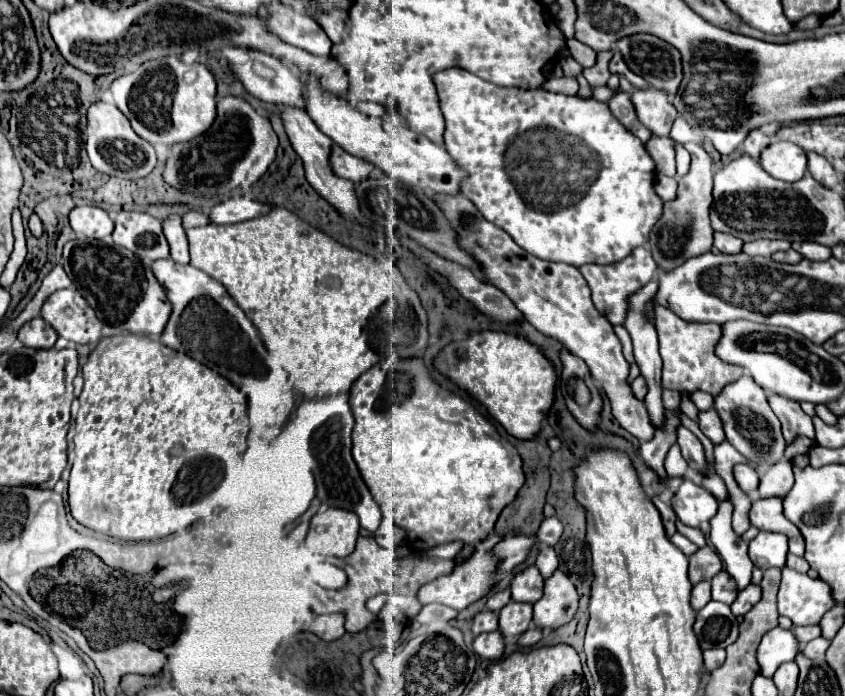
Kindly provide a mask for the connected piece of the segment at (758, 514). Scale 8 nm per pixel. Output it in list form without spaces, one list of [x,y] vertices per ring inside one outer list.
[[[772,496],[772,498],[762,498],[752,502],[748,518],[750,518],[750,524],[756,526],[758,530],[766,530],[766,532],[776,530],[786,534],[790,542],[790,552],[796,556],[804,556],[804,538],[800,530],[782,514],[782,498]]]

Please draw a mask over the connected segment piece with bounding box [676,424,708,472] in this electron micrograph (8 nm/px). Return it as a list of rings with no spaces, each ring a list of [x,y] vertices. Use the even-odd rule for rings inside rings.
[[[678,426],[676,428],[676,436],[678,436],[678,446],[682,448],[682,456],[686,458],[686,462],[690,464],[692,470],[696,472],[706,472],[706,458],[704,458],[704,448],[700,444],[700,440],[686,428],[686,426]]]

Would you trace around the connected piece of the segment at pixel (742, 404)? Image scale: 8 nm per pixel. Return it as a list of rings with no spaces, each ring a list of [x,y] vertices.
[[[748,374],[738,378],[736,382],[728,384],[716,398],[714,398],[714,408],[718,410],[722,422],[724,422],[724,432],[728,442],[748,460],[760,464],[762,468],[772,466],[774,462],[780,462],[784,458],[786,442],[780,430],[780,420],[768,406],[766,394]]]

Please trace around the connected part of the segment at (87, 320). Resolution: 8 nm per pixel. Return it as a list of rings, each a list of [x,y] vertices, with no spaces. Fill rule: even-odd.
[[[74,288],[50,294],[42,306],[42,318],[58,336],[76,344],[96,344],[102,336],[102,322]]]

